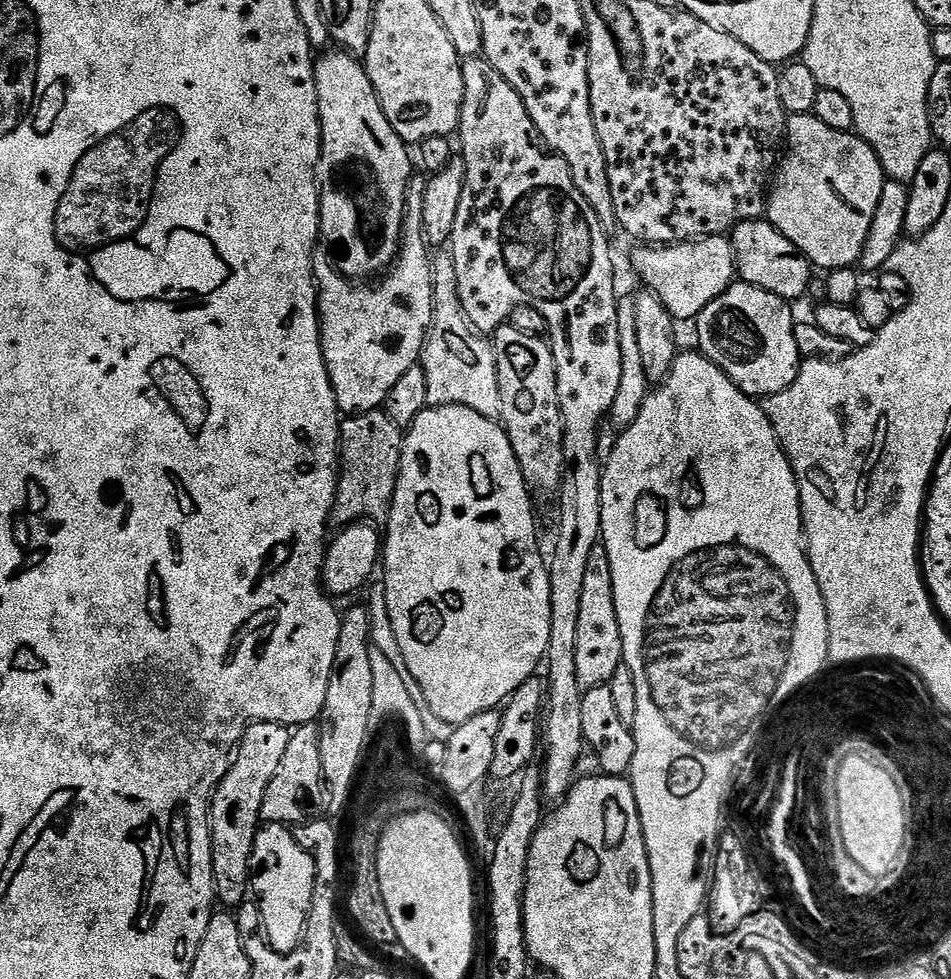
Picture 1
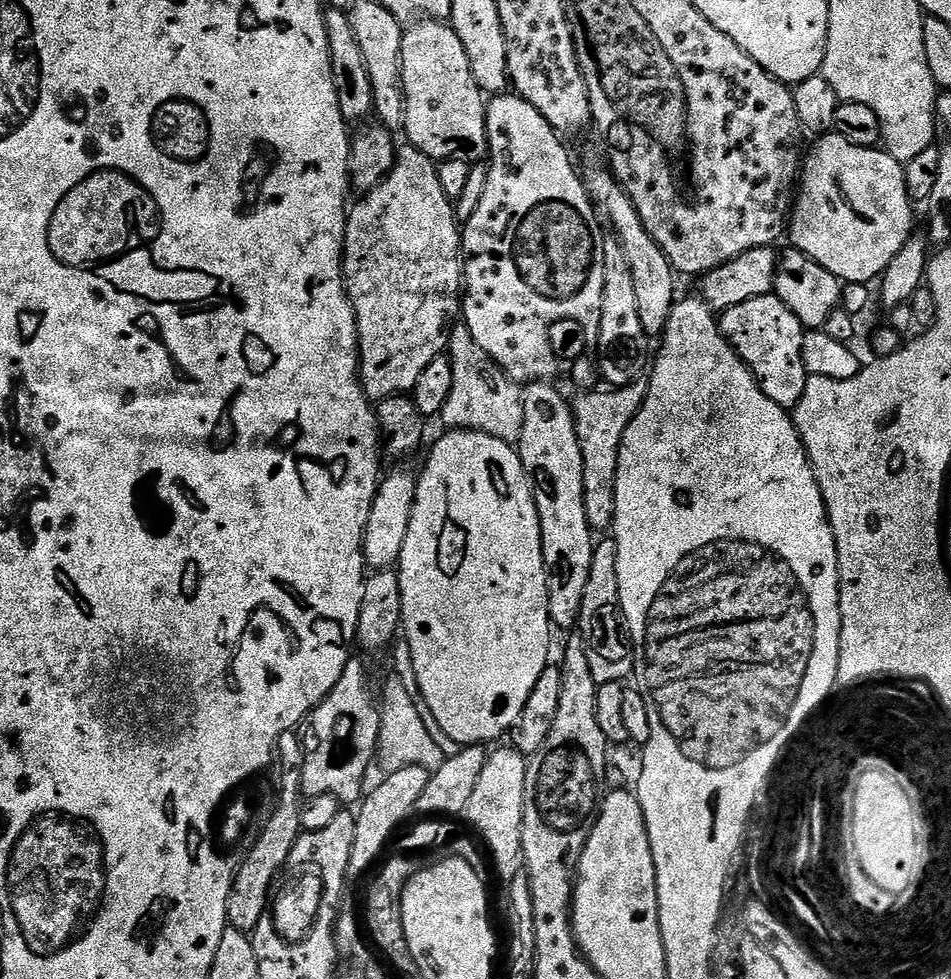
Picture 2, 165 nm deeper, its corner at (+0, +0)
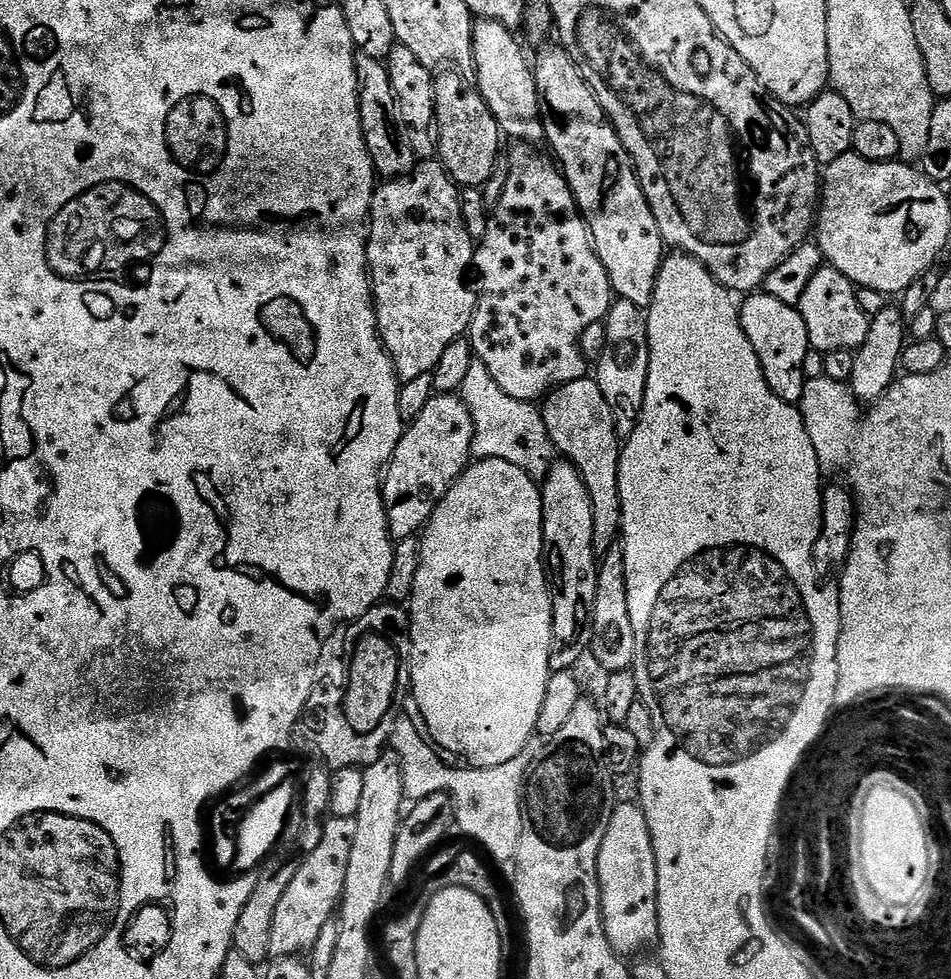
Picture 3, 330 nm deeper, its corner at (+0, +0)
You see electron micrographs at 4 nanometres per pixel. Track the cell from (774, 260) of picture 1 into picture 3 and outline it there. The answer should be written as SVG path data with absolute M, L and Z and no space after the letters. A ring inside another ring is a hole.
M821 266L818 274L810 278L806 294L802 294L798 305L802 322L806 322L809 345L818 352L855 350L866 342L870 318L858 306L856 285L852 284L837 268Z

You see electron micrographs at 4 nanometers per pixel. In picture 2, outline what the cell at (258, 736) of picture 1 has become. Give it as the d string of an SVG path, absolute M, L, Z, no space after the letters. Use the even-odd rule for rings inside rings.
M290 731L284 736L284 764L287 765L288 775L286 779L286 803L277 815L276 821L272 821L265 829L258 833L256 841L247 849L246 855L236 871L236 880L230 890L230 898L224 901L224 914L227 927L236 928L239 932L253 932L258 922L266 919L266 913L270 908L270 897L273 895L272 883L276 875L284 868L284 863L289 863L292 847L296 844L302 831L300 825L300 812L296 809L296 796L300 786L300 771L304 765L304 745L301 737L295 731Z

